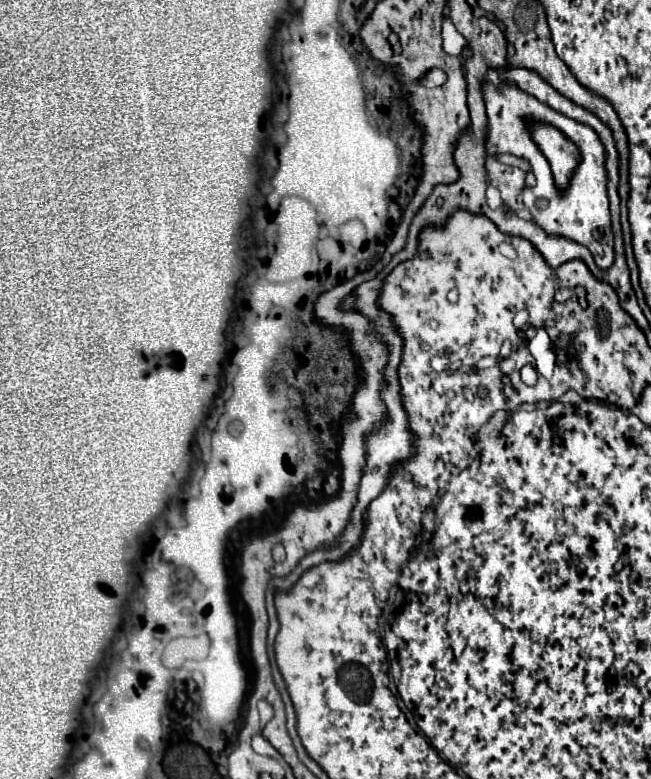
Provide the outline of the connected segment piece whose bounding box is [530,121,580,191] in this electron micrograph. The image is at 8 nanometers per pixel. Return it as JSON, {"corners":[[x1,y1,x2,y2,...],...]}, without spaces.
{"corners":[[530,121,530,135,546,161,550,163,556,187,560,191,568,189,570,179,580,163,580,151,574,141,570,141,560,129,548,123]]}

